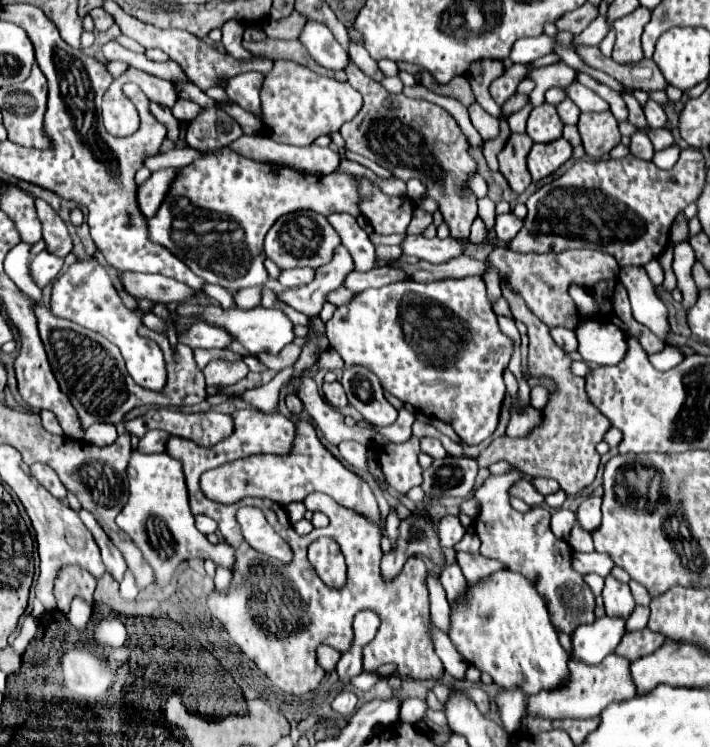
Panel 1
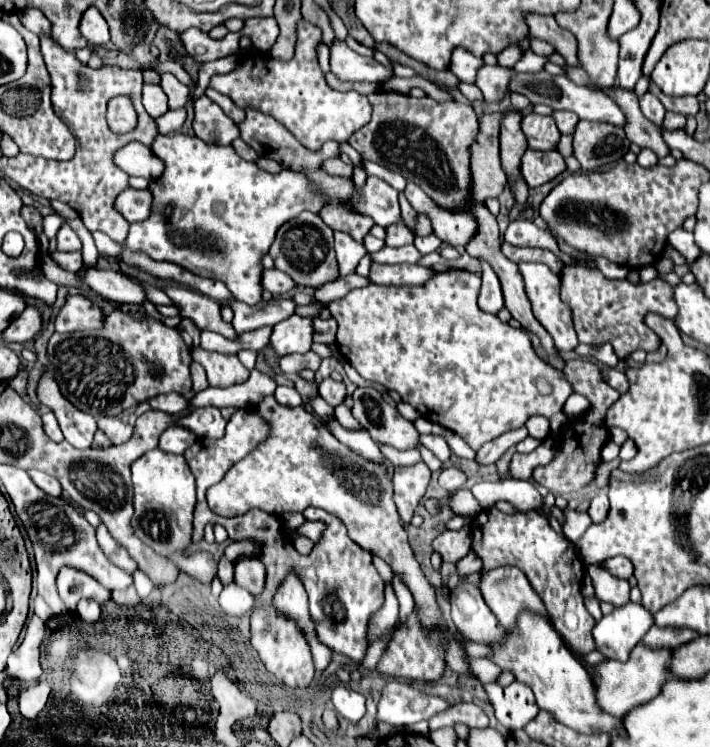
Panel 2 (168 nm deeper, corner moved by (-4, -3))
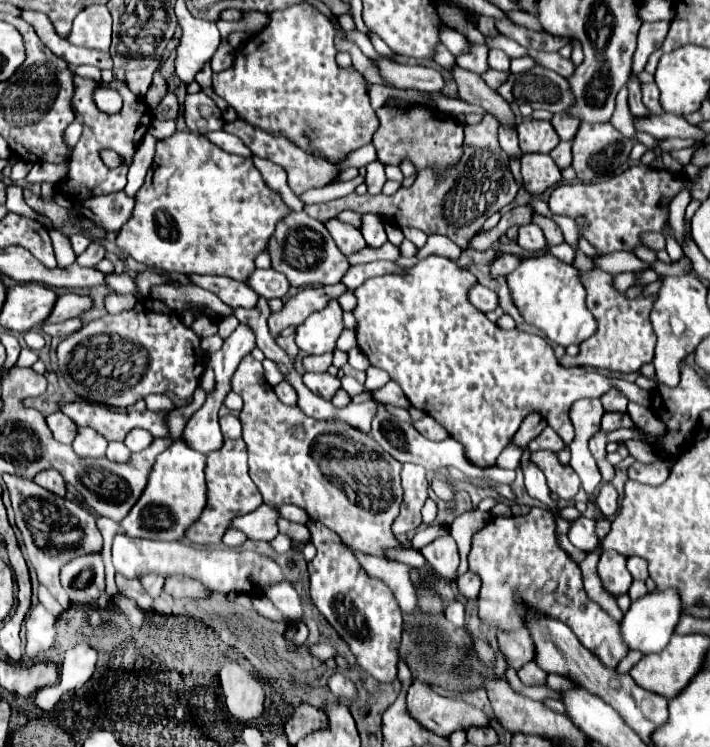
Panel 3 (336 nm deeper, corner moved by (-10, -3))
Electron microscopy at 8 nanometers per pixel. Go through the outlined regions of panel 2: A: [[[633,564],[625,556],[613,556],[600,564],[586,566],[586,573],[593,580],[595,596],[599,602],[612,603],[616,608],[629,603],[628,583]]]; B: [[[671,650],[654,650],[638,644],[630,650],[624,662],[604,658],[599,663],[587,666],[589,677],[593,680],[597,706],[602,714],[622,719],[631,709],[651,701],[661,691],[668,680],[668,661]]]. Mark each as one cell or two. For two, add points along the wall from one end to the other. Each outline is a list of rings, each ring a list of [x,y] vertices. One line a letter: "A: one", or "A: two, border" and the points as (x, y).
A: two, border (599, 565), (614, 576), (627, 580)
B: one

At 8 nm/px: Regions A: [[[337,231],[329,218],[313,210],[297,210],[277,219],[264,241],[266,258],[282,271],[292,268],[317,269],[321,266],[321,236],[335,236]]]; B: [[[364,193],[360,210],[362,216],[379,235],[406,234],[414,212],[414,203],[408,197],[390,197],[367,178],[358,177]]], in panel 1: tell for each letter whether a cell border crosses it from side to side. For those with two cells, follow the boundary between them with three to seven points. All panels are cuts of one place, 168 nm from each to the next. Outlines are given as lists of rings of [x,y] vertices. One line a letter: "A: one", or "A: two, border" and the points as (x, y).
A: one
B: one

